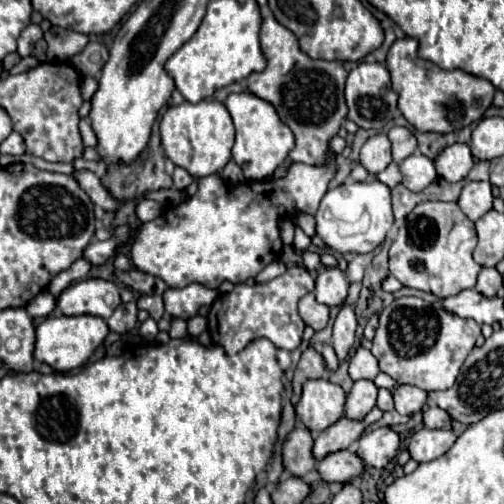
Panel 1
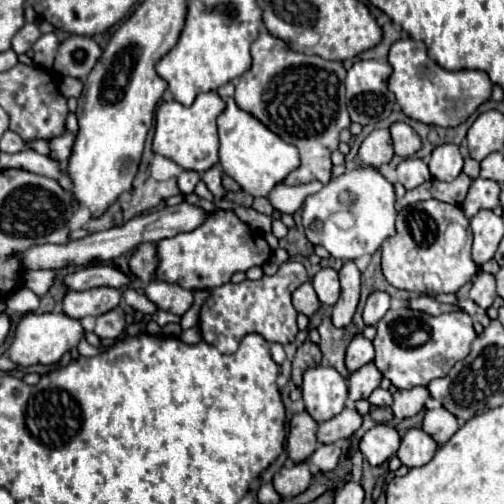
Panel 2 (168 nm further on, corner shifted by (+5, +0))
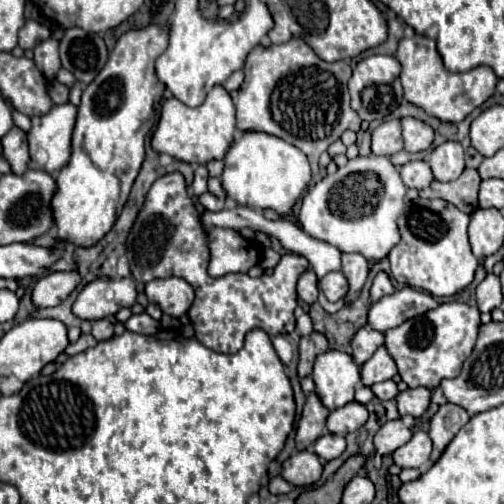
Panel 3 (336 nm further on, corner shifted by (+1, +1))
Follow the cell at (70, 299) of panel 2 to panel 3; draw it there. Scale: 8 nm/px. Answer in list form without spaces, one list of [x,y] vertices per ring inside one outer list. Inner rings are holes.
[[[96,278],[88,282],[78,294],[72,312],[82,320],[100,320],[114,316],[120,308],[136,302],[134,278]]]

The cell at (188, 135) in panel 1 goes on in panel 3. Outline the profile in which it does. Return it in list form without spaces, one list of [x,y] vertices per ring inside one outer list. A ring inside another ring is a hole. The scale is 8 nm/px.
[[[214,86],[204,104],[190,108],[176,98],[162,104],[158,126],[152,134],[152,148],[156,152],[166,152],[182,162],[208,164],[210,160],[222,160],[226,150],[232,146],[236,136],[236,110],[230,94],[222,86]]]

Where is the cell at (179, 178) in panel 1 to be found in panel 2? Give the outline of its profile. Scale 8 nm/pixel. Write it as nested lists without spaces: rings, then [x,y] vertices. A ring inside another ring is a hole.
[[[180,171],[180,175],[176,179],[178,179],[178,189],[182,193],[192,193],[196,183],[200,181],[200,175],[196,171]]]

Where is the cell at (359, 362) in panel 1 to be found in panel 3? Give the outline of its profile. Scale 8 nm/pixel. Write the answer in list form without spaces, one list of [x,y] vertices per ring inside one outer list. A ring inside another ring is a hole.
[[[362,326],[354,334],[354,340],[352,340],[352,356],[358,364],[364,364],[382,344],[384,344],[384,334],[382,332],[372,330],[370,326]]]

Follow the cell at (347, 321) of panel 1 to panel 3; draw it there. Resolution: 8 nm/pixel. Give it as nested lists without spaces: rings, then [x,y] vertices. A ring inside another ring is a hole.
[[[342,254],[342,274],[348,278],[350,282],[350,292],[348,292],[348,302],[352,302],[368,276],[368,262],[362,254]]]

